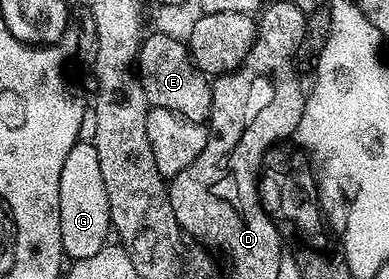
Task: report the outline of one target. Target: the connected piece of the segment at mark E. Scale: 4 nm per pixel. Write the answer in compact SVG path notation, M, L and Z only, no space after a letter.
M150 35L142 40L136 64L138 80L144 89L144 97L150 107L172 109L190 121L209 124L212 113L212 83L194 64L189 46L174 35Z

